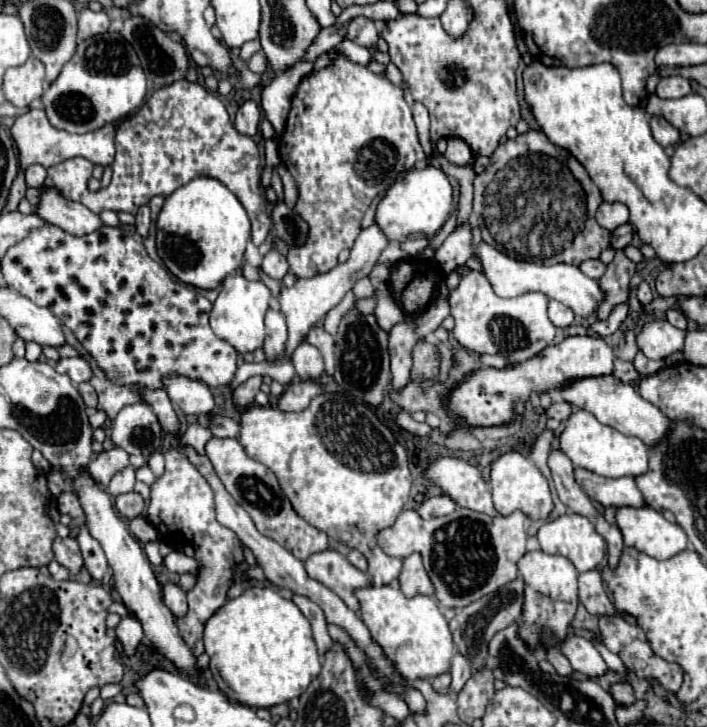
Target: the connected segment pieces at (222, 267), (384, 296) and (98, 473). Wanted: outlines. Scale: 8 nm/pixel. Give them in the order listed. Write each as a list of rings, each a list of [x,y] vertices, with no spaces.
[[[196,177],[190,183],[178,187],[170,197],[166,197],[166,203],[156,219],[156,251],[160,259],[174,277],[198,289],[216,289],[218,285],[222,285],[222,281],[242,265],[248,241],[250,219],[242,203],[226,185],[210,177]]]
[[[374,291],[374,299],[376,299],[376,309],[374,309],[374,317],[376,323],[382,331],[390,333],[390,329],[398,323],[404,321],[404,313],[402,309],[394,303],[394,299],[390,299],[390,295],[386,291]]]
[[[114,447],[110,451],[102,451],[100,455],[96,455],[96,459],[88,463],[88,473],[94,477],[94,481],[98,485],[106,487],[110,483],[112,475],[122,471],[128,465],[130,465],[128,453],[120,447]]]

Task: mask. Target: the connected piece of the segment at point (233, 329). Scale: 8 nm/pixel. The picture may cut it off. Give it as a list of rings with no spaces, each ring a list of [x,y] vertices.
[[[234,273],[230,275],[224,285],[222,291],[218,293],[214,307],[210,311],[210,327],[212,331],[228,341],[240,355],[256,351],[258,347],[262,347],[264,337],[266,337],[266,327],[264,327],[264,313],[270,307],[268,299],[270,299],[270,289],[262,283],[262,281],[246,281],[242,277],[242,273]]]

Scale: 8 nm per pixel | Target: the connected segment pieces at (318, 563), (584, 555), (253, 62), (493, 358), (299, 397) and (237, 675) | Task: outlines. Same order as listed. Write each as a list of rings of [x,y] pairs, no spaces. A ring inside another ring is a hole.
[[[322,551],[306,559],[306,571],[312,579],[318,579],[330,591],[334,591],[352,611],[360,609],[360,603],[354,595],[354,589],[370,587],[366,573],[356,569],[344,555],[338,551]]]
[[[568,513],[568,515],[562,515],[562,517],[556,517],[554,521],[548,521],[544,523],[540,529],[538,529],[538,543],[540,543],[540,549],[550,553],[550,555],[564,555],[568,557],[574,567],[578,571],[590,571],[590,569],[596,569],[604,557],[606,557],[606,541],[604,537],[596,531],[596,527],[590,523],[590,519],[582,517],[582,515],[576,515],[576,513]]]
[[[256,51],[252,57],[250,57],[250,61],[248,61],[248,67],[250,67],[250,71],[254,71],[254,73],[264,73],[264,69],[266,69],[266,57],[262,55],[262,51]]]
[[[482,355],[480,357],[480,363],[484,367],[496,367],[496,369],[504,369],[504,367],[512,367],[514,363],[510,363],[506,357],[502,355]]]
[[[292,381],[278,401],[278,409],[282,411],[302,411],[310,405],[310,401],[324,393],[324,387],[316,381]]]
[[[250,587],[240,597],[224,603],[206,623],[204,647],[210,657],[210,671],[218,683],[218,689],[226,697],[256,709],[268,709],[272,705],[300,697],[302,691],[306,691],[306,687],[310,685],[310,681],[318,677],[322,667],[316,643],[310,635],[310,621],[302,615],[302,611],[294,605],[292,599],[282,597],[282,593],[272,587]]]

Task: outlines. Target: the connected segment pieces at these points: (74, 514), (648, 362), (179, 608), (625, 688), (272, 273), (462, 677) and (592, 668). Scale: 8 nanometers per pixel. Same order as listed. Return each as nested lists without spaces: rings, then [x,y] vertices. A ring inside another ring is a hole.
[[[72,491],[62,493],[62,495],[58,497],[58,511],[60,511],[60,513],[70,515],[72,519],[78,519],[78,517],[82,517],[82,515],[84,515],[82,505],[80,505],[80,501],[78,501],[76,493],[72,493]]]
[[[638,353],[638,367],[636,367],[636,371],[638,371],[642,377],[654,375],[654,373],[658,373],[662,367],[664,367],[664,361],[654,361],[654,359],[648,359],[644,353]]]
[[[166,583],[162,585],[162,599],[164,605],[174,613],[174,615],[186,615],[186,591],[182,591],[176,583]]]
[[[622,681],[622,683],[614,683],[614,685],[608,689],[608,693],[614,697],[616,705],[620,705],[620,707],[630,707],[630,705],[636,703],[634,689],[632,689],[632,685],[626,683],[626,681]]]
[[[272,249],[272,251],[264,257],[264,261],[262,261],[262,271],[264,271],[268,277],[272,277],[272,279],[282,279],[282,277],[288,273],[286,257]]]
[[[460,651],[454,653],[452,667],[450,667],[450,675],[452,675],[452,691],[456,691],[456,693],[464,687],[464,683],[472,675],[472,665],[470,665],[470,661]]]
[[[570,635],[560,643],[560,651],[568,657],[574,671],[580,671],[588,677],[598,677],[608,671],[608,665],[594,649],[594,645],[578,635]]]

